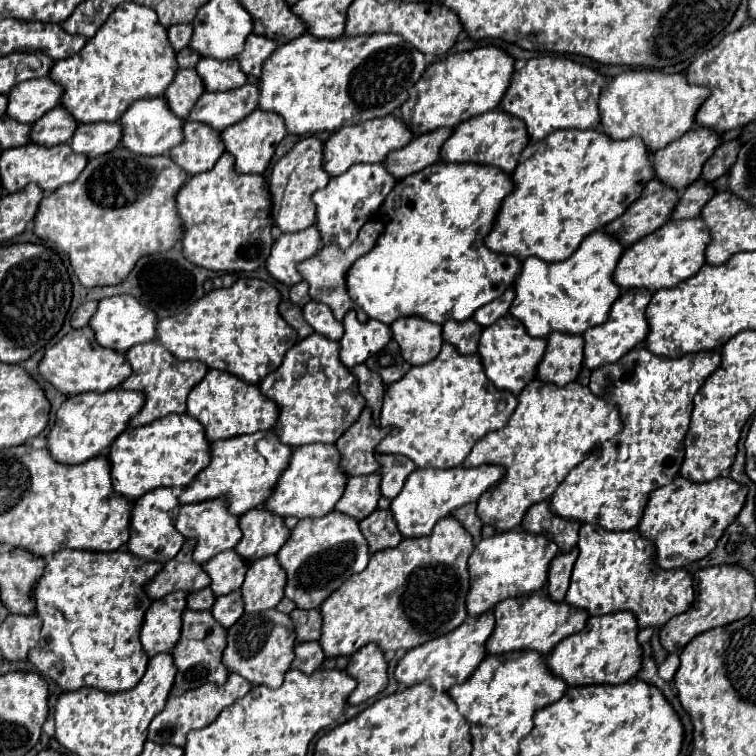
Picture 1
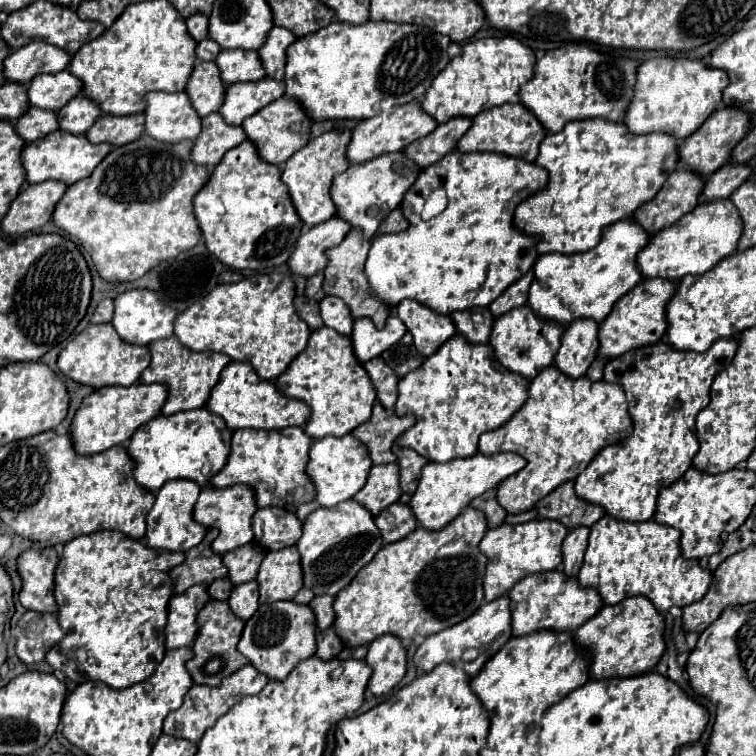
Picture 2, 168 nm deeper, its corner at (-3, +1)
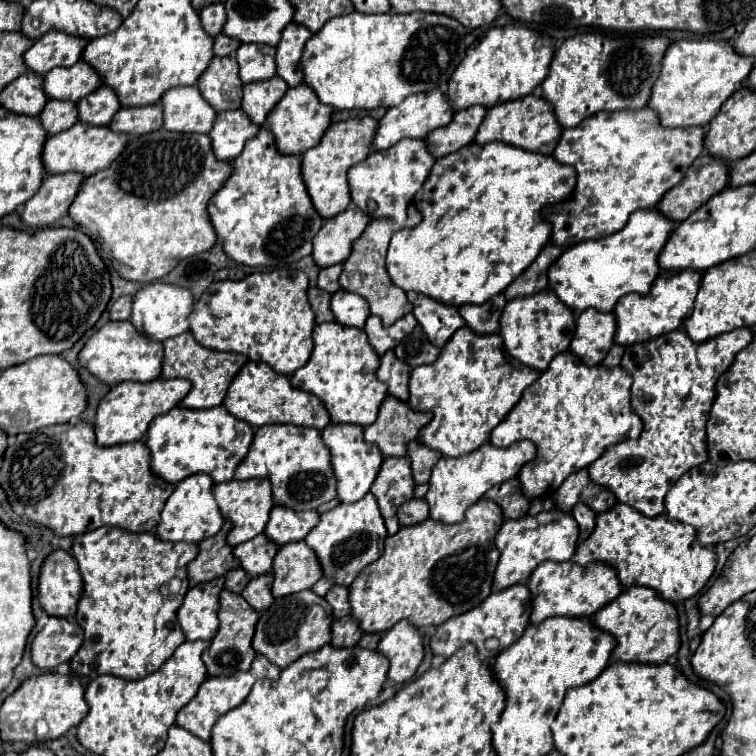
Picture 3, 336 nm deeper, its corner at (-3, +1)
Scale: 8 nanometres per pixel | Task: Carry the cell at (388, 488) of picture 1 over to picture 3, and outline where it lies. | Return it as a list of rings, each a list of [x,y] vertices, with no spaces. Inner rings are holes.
[[[409,442],[407,446],[407,456],[411,460],[411,470],[413,470],[413,480],[417,484],[425,484],[429,482],[429,476],[431,476],[431,468],[435,466],[435,462],[441,458],[439,452],[431,450],[431,448],[425,448],[423,444],[419,442]]]

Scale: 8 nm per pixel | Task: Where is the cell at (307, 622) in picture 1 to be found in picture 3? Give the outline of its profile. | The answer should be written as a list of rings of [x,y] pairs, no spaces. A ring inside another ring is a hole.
[[[333,586],[327,594],[325,600],[329,602],[333,610],[333,618],[343,618],[349,614],[349,602],[347,602],[347,586]]]

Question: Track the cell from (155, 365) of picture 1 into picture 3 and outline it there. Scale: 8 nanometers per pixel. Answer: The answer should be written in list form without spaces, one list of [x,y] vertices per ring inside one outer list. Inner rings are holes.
[[[185,332],[181,336],[165,340],[163,348],[165,348],[165,356],[163,356],[161,378],[185,378],[191,382],[189,394],[179,402],[181,408],[213,408],[213,406],[219,406],[225,398],[225,390],[231,384],[233,376],[247,362],[247,358],[241,354],[217,352],[217,350],[211,350],[211,348],[197,344],[195,338],[191,336],[191,332]]]

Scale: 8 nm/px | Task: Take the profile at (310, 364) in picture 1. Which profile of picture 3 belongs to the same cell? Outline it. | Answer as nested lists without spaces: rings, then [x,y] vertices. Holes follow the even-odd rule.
[[[327,322],[313,328],[313,342],[315,346],[311,358],[291,376],[291,386],[315,394],[325,404],[331,416],[331,424],[373,424],[379,404],[387,396],[387,388],[375,376],[379,356],[369,346],[367,334],[359,328]]]

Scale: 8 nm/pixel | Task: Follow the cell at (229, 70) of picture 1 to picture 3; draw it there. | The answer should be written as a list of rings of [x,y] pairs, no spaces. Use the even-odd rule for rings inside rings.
[[[241,44],[235,52],[239,78],[243,84],[269,80],[275,76],[275,48],[265,44]]]

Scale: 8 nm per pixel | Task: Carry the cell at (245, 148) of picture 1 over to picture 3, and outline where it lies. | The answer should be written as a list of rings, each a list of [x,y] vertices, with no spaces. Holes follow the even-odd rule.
[[[299,84],[299,86],[289,88],[285,92],[285,96],[277,102],[277,106],[269,112],[263,126],[275,136],[275,146],[281,154],[301,156],[305,150],[319,144],[323,132],[331,124],[331,112],[333,112],[331,106],[325,106],[325,104],[317,102],[317,96],[313,94],[313,90],[309,86]]]

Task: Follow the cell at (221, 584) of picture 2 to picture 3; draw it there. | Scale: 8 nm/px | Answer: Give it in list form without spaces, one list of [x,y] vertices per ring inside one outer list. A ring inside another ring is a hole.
[[[241,568],[229,570],[229,572],[225,574],[225,590],[231,590],[231,592],[235,592],[235,594],[243,592],[243,588],[247,586],[247,582],[249,582],[249,576],[247,576]]]

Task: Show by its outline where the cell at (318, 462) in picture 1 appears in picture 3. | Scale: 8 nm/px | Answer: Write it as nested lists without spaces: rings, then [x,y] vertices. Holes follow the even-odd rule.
[[[329,424],[323,430],[323,444],[331,452],[331,468],[333,468],[335,480],[337,480],[337,500],[347,502],[347,504],[357,502],[359,498],[363,498],[369,492],[369,488],[379,472],[379,466],[383,462],[379,448],[375,444],[367,444],[363,440],[361,426],[351,426],[351,424],[343,424],[343,426]]]

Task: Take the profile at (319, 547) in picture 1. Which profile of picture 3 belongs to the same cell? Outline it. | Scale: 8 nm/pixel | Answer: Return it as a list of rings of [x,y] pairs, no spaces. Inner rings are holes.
[[[365,494],[353,504],[339,504],[333,510],[321,514],[319,524],[307,534],[307,546],[317,554],[323,576],[335,580],[339,586],[351,586],[361,570],[373,564],[383,554],[383,542],[387,528],[373,494]]]

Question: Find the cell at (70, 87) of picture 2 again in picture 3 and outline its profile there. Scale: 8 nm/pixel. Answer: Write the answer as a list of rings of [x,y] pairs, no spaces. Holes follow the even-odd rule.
[[[81,60],[71,68],[53,68],[45,74],[45,94],[55,100],[77,102],[91,94],[99,84],[97,72]]]

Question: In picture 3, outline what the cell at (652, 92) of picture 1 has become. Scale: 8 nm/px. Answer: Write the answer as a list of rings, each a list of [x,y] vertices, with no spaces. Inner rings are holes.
[[[679,40],[673,42],[663,60],[661,72],[651,88],[647,108],[657,112],[661,126],[707,126],[721,104],[741,88],[753,66],[753,58],[739,56],[729,42]]]

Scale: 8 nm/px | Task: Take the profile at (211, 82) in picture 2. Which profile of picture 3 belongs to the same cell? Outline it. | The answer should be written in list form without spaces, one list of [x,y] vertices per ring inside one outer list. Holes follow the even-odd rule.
[[[231,56],[211,60],[211,66],[199,76],[197,88],[201,96],[213,106],[215,112],[237,110],[241,106],[241,80],[237,62]]]

